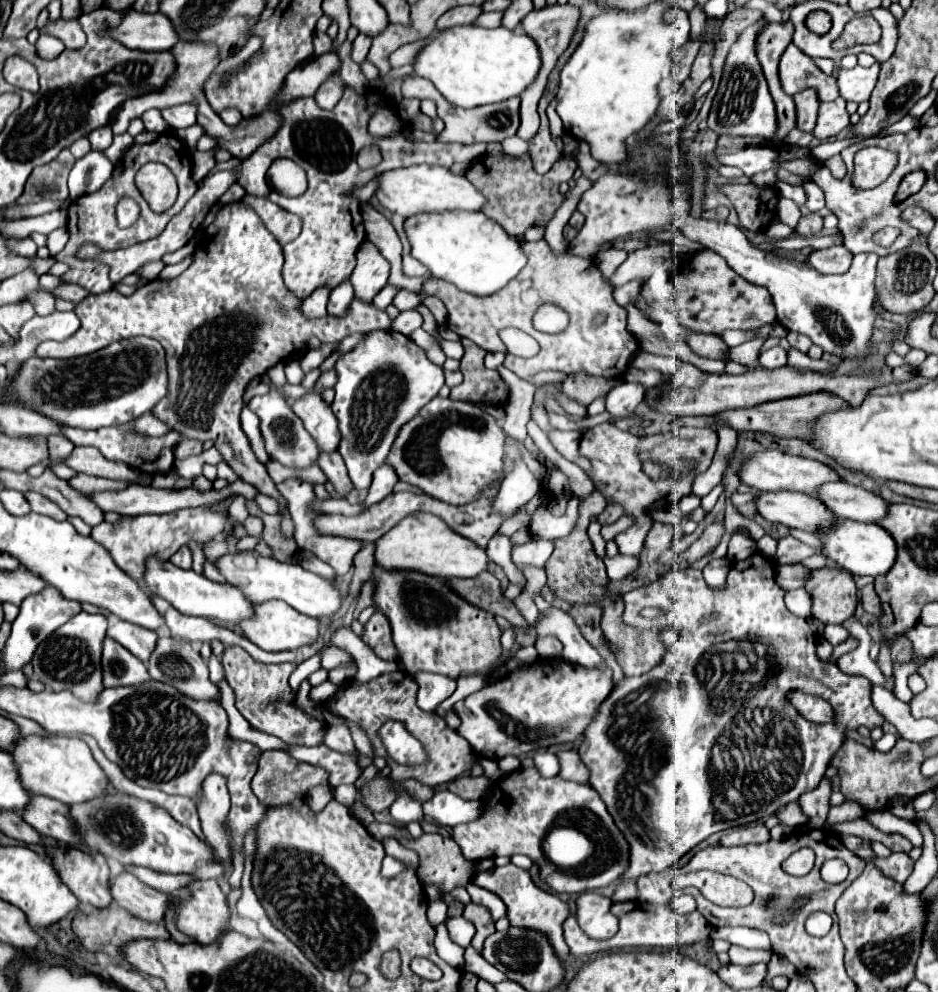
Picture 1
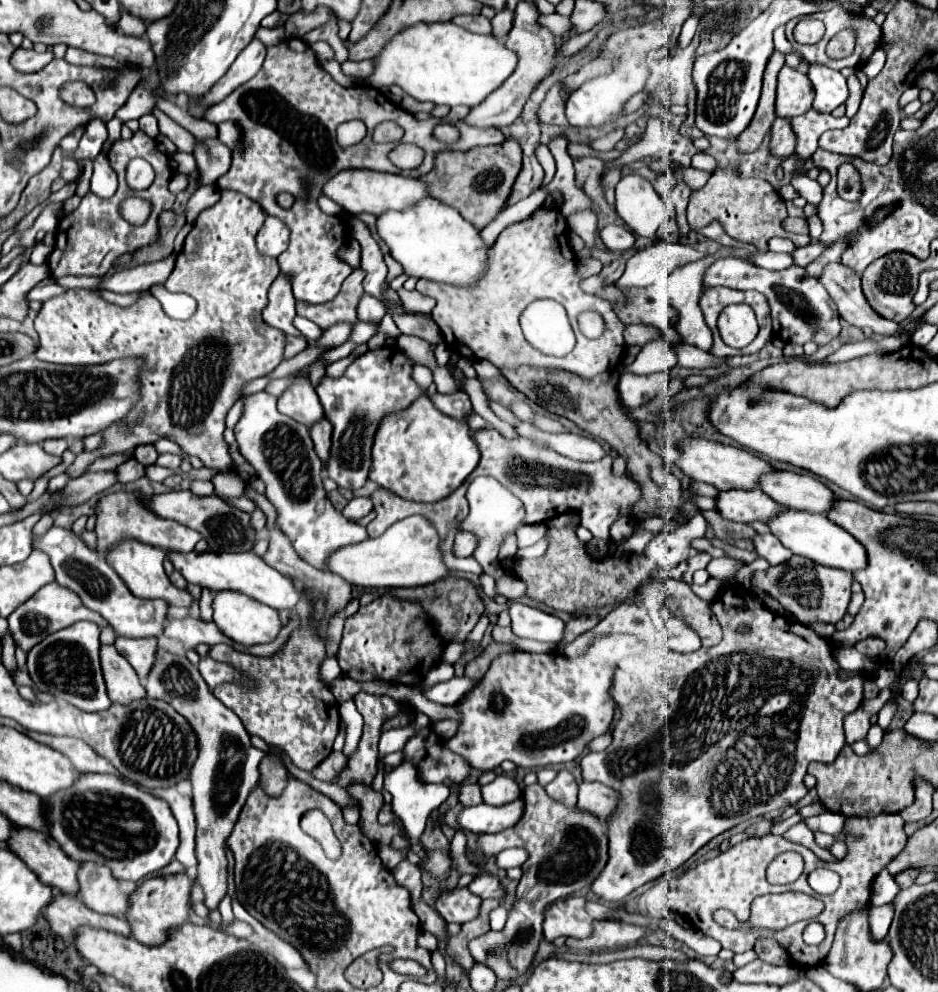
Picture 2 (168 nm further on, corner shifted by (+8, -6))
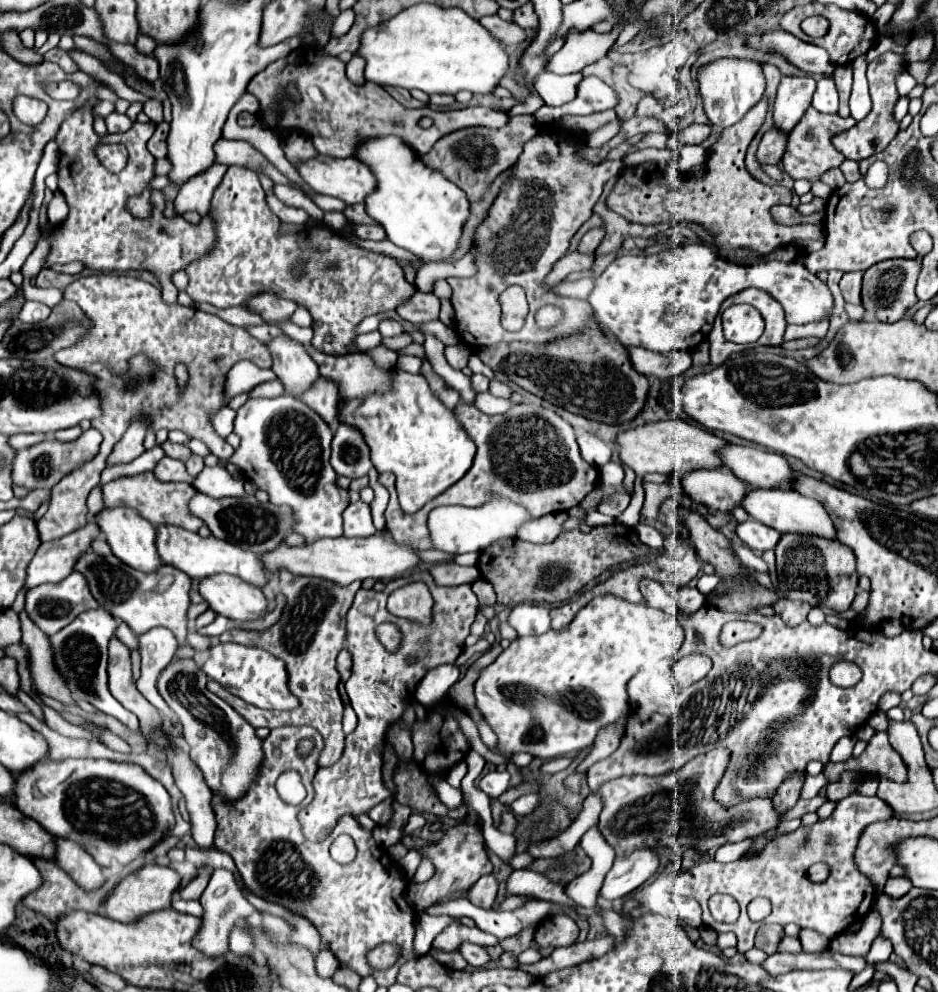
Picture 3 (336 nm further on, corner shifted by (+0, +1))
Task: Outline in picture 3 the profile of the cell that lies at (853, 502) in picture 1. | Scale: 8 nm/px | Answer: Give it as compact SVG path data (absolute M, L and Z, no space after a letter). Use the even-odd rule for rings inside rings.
M727 445L721 451L721 459L727 463L727 469L751 487L793 489L799 477L799 471L795 471L783 455L755 447Z

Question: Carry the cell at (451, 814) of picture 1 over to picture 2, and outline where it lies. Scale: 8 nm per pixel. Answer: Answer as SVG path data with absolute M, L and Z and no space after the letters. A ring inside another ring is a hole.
M521 798L503 806L479 804L459 812L459 826L471 832L487 832L487 834L501 832L513 826L517 820L521 820L523 808L525 808L525 802Z

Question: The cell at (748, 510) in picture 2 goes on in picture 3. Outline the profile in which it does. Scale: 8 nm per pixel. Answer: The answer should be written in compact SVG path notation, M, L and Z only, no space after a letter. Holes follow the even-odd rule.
M699 469L685 473L679 475L679 485L695 501L719 511L731 511L739 507L743 497L751 491L751 487L739 477L733 477L729 469Z

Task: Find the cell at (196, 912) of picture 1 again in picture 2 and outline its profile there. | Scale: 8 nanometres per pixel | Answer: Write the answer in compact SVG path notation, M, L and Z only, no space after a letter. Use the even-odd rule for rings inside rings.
M165 874L165 876L149 878L141 886L137 886L129 894L129 912L125 912L125 920L129 922L129 928L133 928L133 938L139 940L141 944L155 946L167 940L171 928L189 922L191 884L193 880L185 874Z

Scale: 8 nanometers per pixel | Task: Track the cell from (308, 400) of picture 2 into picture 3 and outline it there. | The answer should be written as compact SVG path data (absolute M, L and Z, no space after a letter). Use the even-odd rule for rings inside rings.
M273 339L269 345L273 355L273 373L281 379L285 391L291 397L305 393L319 377L317 363L301 349L301 343L293 339Z

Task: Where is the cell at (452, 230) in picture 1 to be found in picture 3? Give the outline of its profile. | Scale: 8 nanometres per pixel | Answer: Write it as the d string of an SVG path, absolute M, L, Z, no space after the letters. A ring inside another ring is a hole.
M381 137L381 141L369 141L369 145L365 145L361 153L355 153L355 157L365 161L373 169L373 173L377 173L379 187L375 189L373 195L365 199L365 207L367 213L379 225L383 225L383 229L387 231L387 239L397 247L411 251L423 263L445 261L453 257L457 243L463 235L463 225L469 219L469 201L465 193L449 179L441 177L441 173L433 173L433 169L425 169L425 165L421 165L421 159L399 137Z

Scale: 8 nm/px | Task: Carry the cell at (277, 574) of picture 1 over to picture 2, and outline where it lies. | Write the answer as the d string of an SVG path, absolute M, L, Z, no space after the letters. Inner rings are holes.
M169 552L167 558L173 562L177 572L181 572L181 576L189 584L209 588L211 592L237 590L237 592L243 592L243 594L247 594L247 596L251 596L275 610L291 610L301 598L301 594L295 590L295 586L283 574L275 572L271 566L267 566L263 562L263 558L259 558L253 552L245 552L245 554L213 554L213 552L179 554L179 552Z

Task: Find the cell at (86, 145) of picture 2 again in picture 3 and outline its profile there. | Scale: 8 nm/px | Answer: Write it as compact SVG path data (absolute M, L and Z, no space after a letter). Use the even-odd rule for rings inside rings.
M113 111L109 117L105 117L105 123L107 123L109 133L121 133L121 131L127 131L131 127L129 117L127 115L121 115L117 111Z

